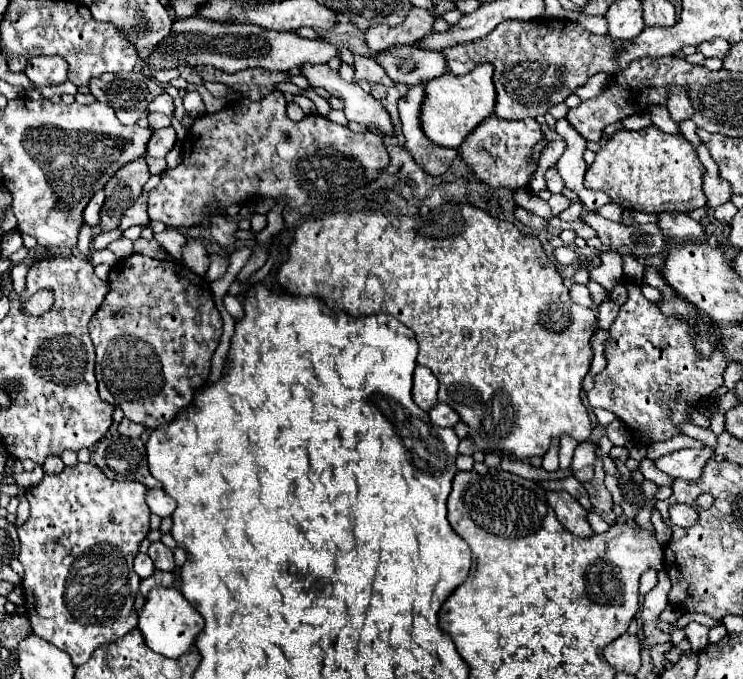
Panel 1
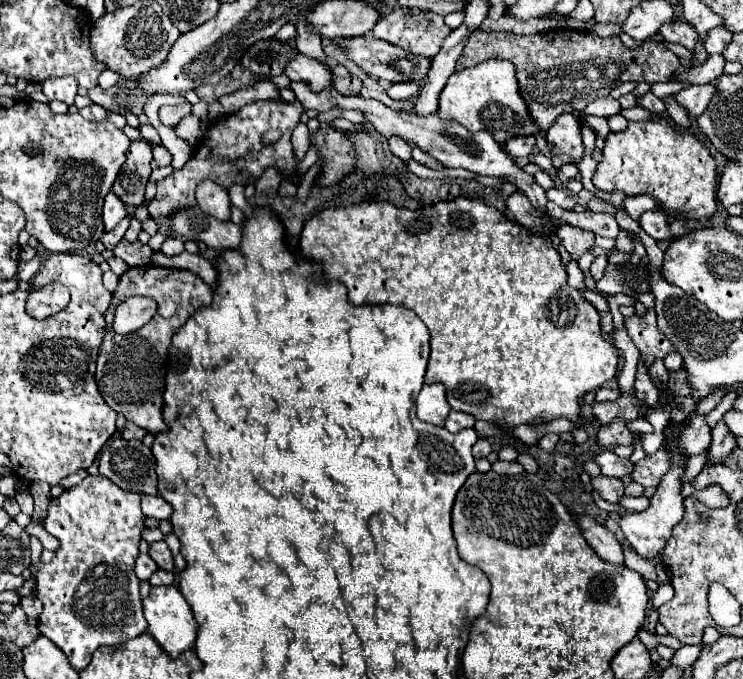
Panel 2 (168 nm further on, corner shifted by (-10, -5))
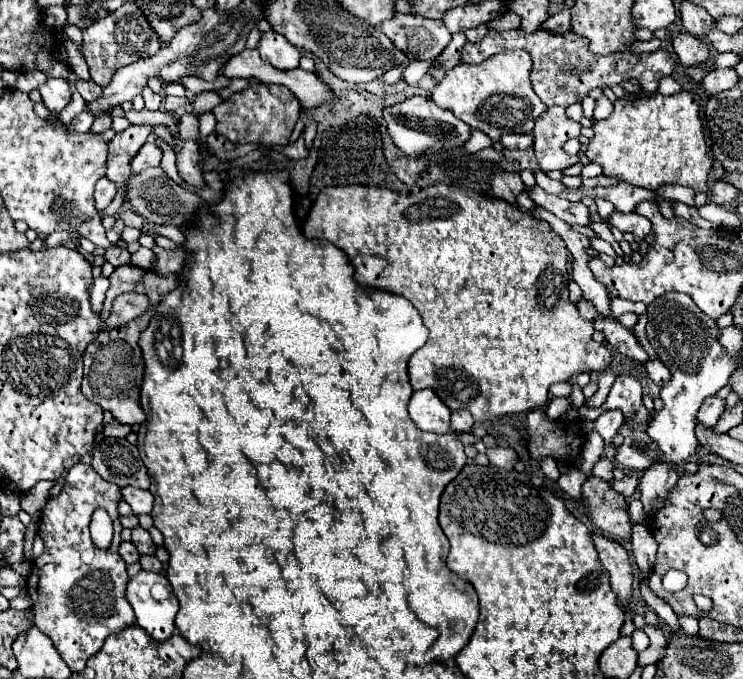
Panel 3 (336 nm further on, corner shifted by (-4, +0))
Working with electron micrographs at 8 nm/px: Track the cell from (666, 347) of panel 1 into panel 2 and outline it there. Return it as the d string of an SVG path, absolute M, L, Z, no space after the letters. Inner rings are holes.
M648 310L642 318L626 318L626 330L640 354L646 356L646 364L652 364L654 358L664 358L668 352L674 350L668 338L664 338L664 334L660 334L660 330L656 328L654 310Z

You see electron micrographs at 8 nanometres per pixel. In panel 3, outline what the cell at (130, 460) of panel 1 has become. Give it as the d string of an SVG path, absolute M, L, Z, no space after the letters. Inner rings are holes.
M96 437L92 449L92 467L102 479L118 487L150 487L148 469L142 463L140 451L136 445L128 443L128 439Z

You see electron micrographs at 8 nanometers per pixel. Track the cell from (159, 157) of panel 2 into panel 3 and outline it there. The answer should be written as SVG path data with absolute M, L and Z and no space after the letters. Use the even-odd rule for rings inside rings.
M148 141L148 143L136 153L136 157L134 157L134 161L132 161L130 165L132 165L132 169L134 169L136 173L140 173L140 171L144 171L144 169L148 169L148 167L160 165L160 159L162 159L162 151L160 151L152 141Z

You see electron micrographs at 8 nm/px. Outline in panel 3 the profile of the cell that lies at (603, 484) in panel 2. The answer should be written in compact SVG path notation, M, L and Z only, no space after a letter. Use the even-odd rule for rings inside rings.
M588 477L582 485L584 499L588 501L588 513L592 517L592 523L604 531L604 535L610 537L630 537L632 523L626 513L626 505L620 505L618 501L624 501L620 493L612 487L610 481Z

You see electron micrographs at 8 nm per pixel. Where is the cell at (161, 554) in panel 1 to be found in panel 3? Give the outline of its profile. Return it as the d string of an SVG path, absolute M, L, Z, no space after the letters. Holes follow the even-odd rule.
M136 527L136 529L132 531L132 543L136 545L136 549L138 549L142 555L154 555L154 553L156 553L156 545L154 545L150 533L148 533L146 529L142 529L142 527Z

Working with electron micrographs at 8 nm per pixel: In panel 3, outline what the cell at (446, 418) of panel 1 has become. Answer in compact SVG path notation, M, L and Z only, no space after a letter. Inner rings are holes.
M468 409L452 411L452 421L450 421L450 429L452 429L452 431L456 431L456 433L464 433L464 431L470 431L472 425L474 425L474 421L472 421Z

